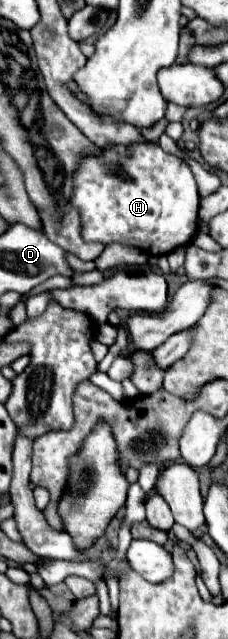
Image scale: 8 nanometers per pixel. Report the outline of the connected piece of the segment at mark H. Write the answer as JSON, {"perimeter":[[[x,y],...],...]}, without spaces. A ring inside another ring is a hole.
{"perimeter":[[[143,142],[135,144],[131,152],[123,152],[123,148],[99,148],[99,156],[81,156],[79,168],[73,176],[71,206],[79,210],[81,236],[87,242],[99,242],[105,246],[119,242],[145,250],[151,256],[163,256],[177,246],[191,242],[195,236],[199,192],[195,176],[183,158],[163,152],[157,142]]]}

